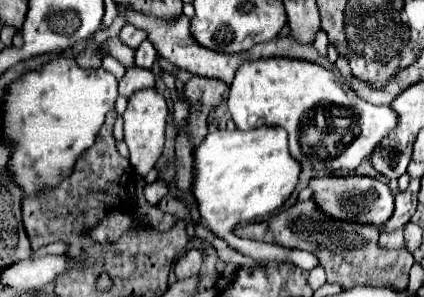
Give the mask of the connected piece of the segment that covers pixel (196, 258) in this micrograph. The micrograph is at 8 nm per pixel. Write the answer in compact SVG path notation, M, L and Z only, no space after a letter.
M188 251L184 253L176 267L174 267L174 273L176 273L176 279L188 279L188 277L194 277L200 273L200 265L202 265L202 255L200 251Z

